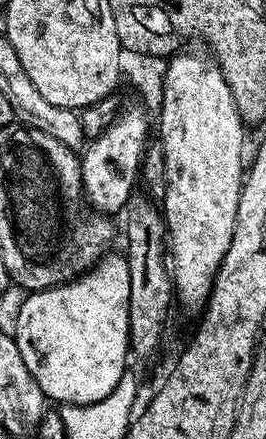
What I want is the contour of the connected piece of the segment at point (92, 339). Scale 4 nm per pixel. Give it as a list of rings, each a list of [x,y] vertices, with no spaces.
[[[124,255],[111,256],[101,257],[84,276],[66,285],[29,292],[16,313],[18,355],[49,402],[98,403],[118,387],[126,371],[130,267]]]

